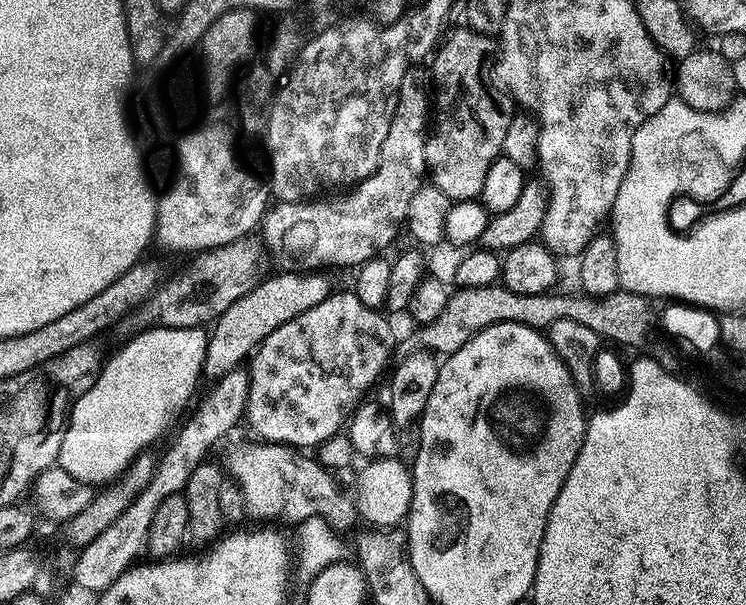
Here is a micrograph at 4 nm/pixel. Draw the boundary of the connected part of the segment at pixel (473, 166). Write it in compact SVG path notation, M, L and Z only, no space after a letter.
M467 26L450 32L439 41L431 57L434 123L426 142L426 166L430 183L455 202L479 197L482 182L486 182L486 170L502 155L502 141L514 115L514 104L486 78L494 56L493 37L483 36Z

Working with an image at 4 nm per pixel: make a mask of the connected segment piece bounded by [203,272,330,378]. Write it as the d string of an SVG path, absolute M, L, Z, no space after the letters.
M280 272L276 276L261 279L238 302L230 306L211 325L206 358L204 359L203 375L219 378L226 373L243 365L255 353L260 344L278 326L290 322L290 318L298 318L306 310L318 306L330 294L327 275L297 274L294 272Z

